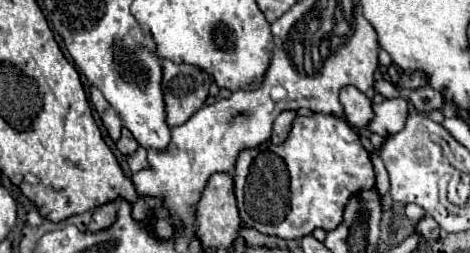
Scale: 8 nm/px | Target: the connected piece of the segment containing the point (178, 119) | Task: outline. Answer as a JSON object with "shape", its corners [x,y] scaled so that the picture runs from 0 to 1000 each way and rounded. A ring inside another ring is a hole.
{"shape":[[[343,237],[343,253],[355,490],[385,498],[436,411],[449,300],[436,277],[402,253],[372,253],[364,237]]]}

